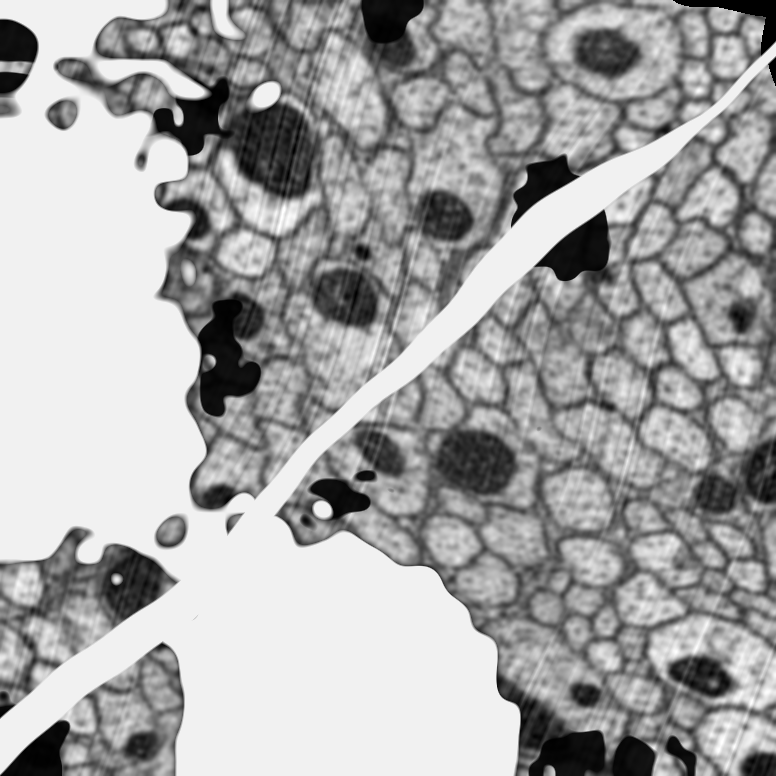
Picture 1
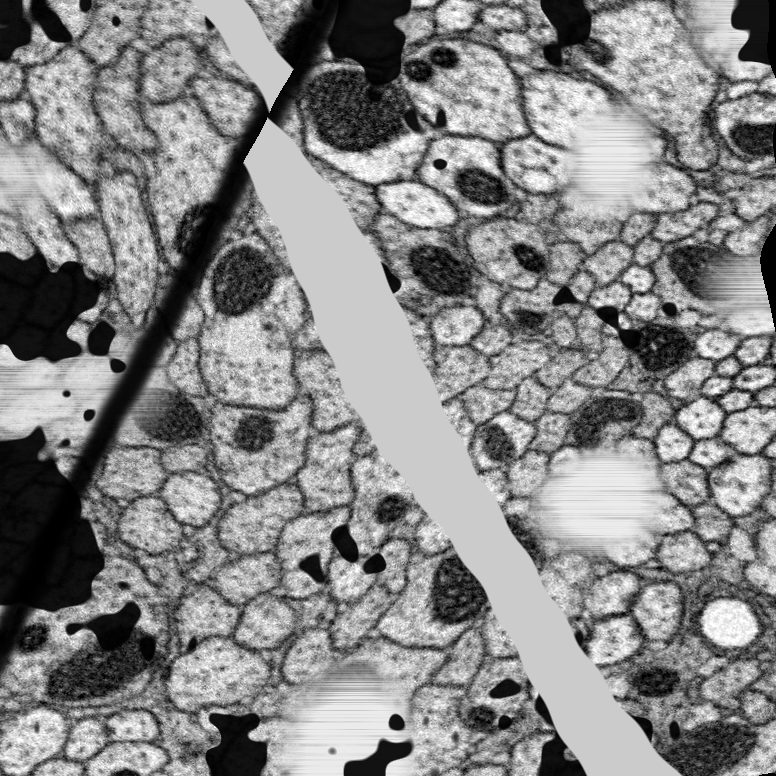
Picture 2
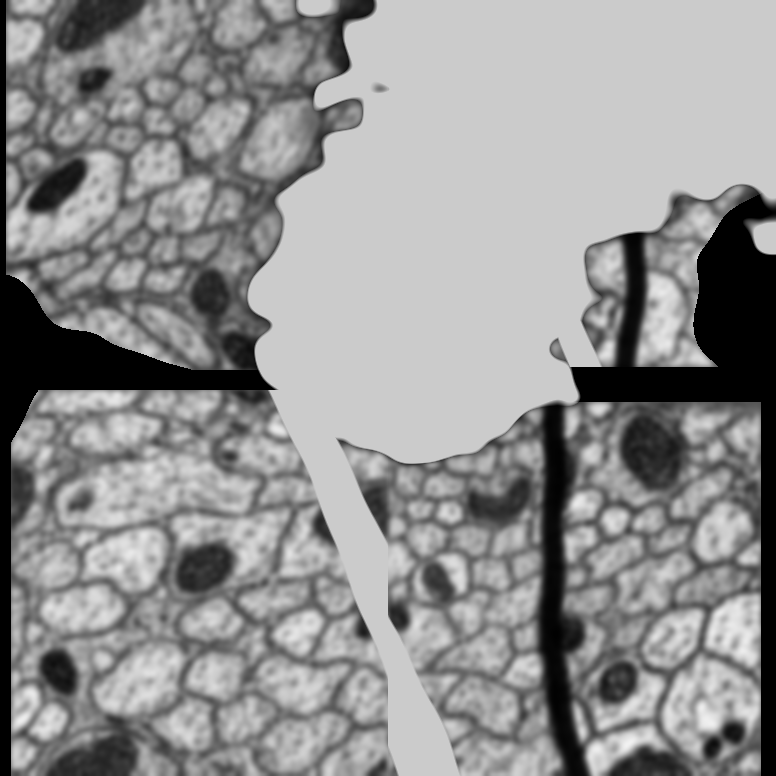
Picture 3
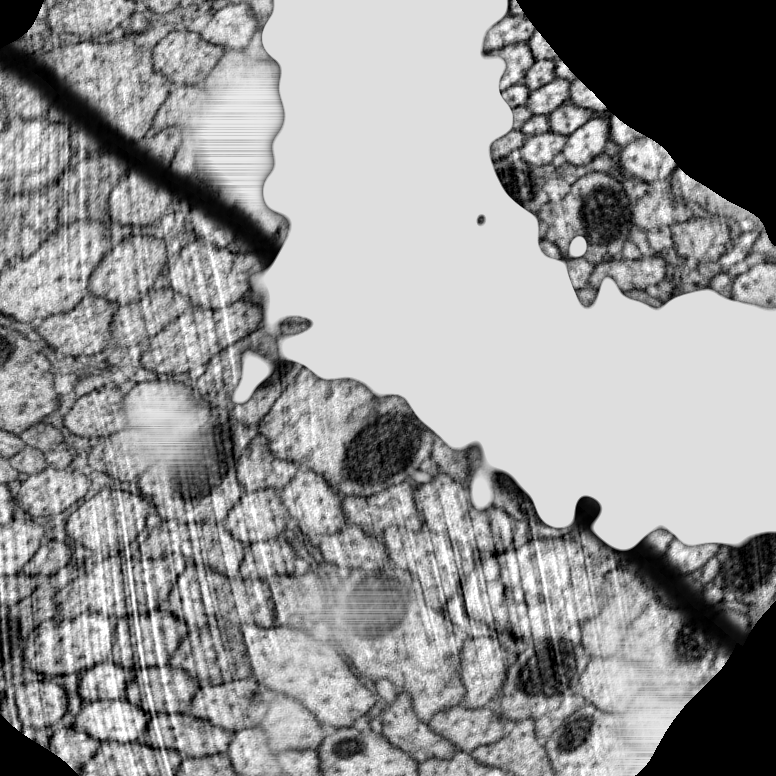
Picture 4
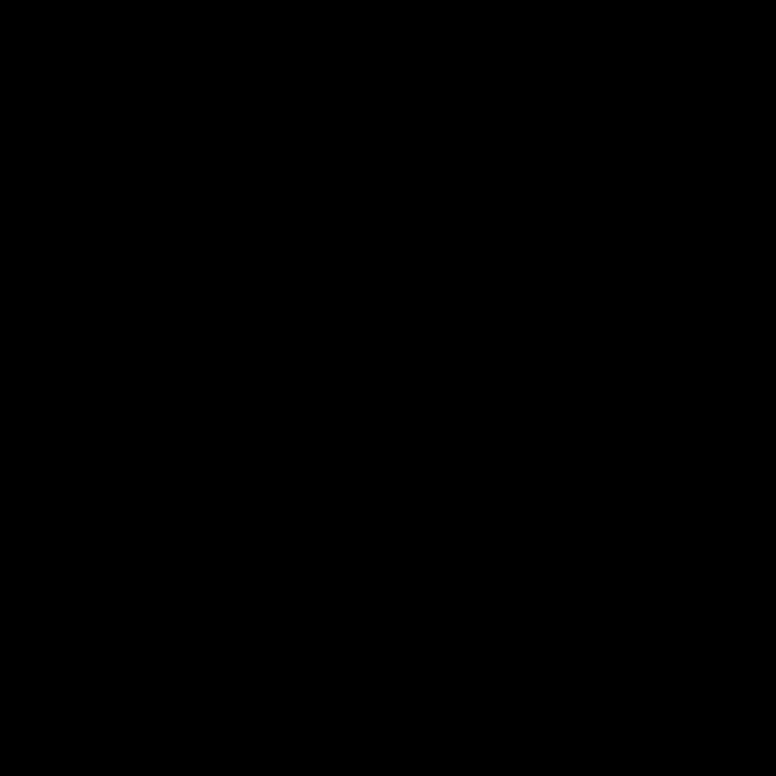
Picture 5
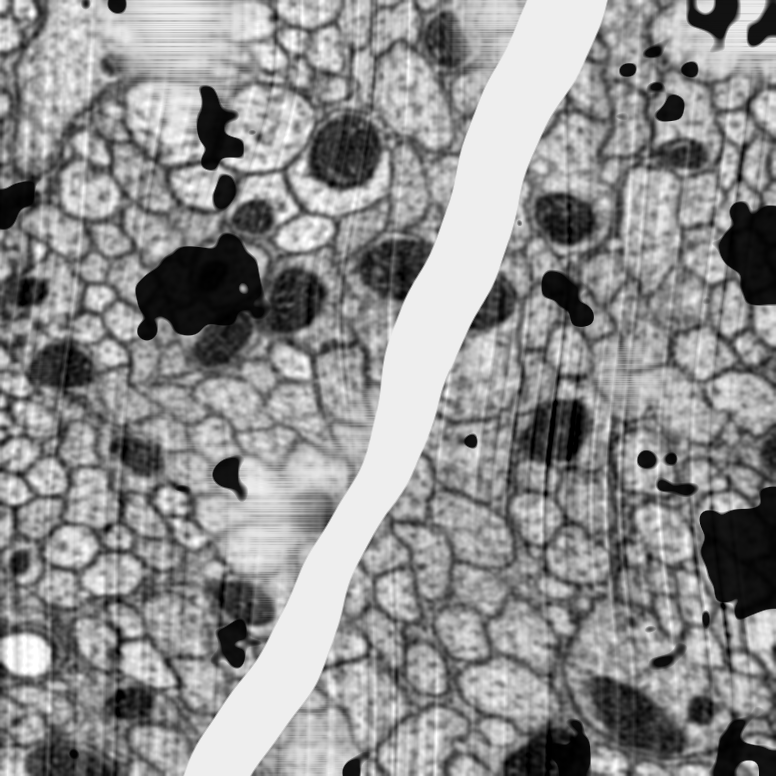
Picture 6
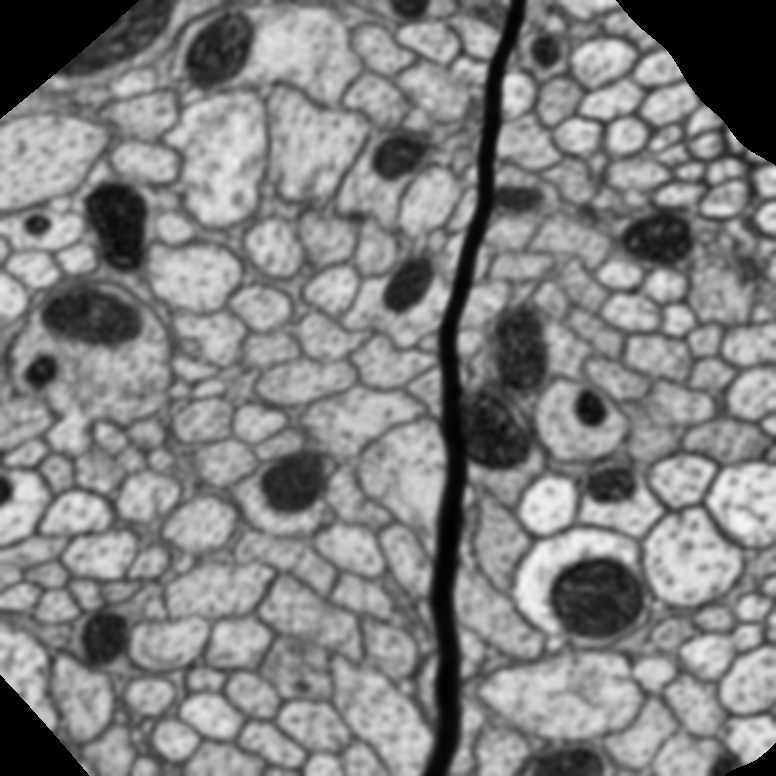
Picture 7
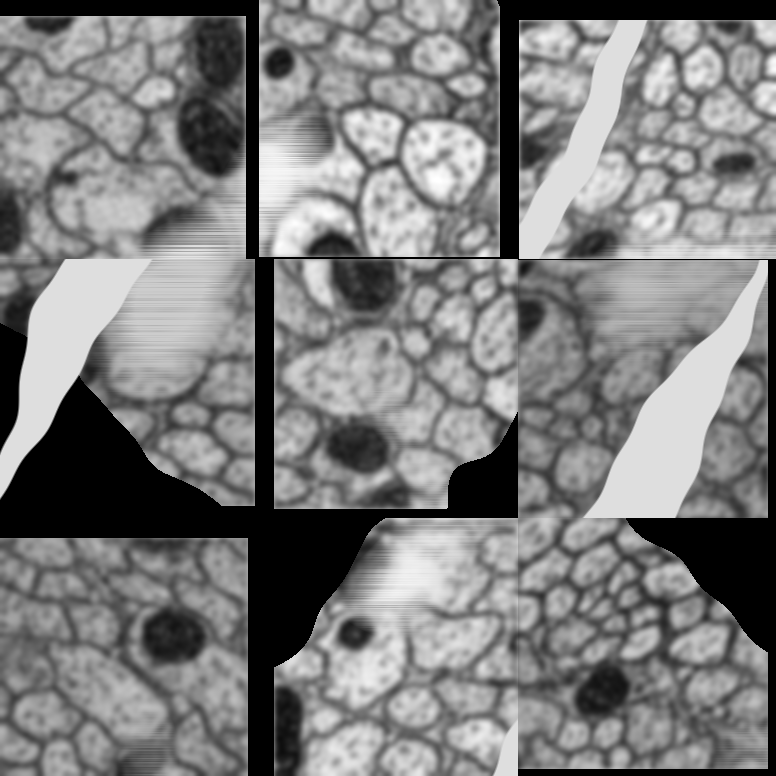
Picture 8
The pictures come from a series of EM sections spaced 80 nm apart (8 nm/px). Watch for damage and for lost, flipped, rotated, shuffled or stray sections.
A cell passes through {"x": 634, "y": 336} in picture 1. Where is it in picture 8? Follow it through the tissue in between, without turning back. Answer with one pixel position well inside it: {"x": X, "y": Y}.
{"x": 243, "y": 433}

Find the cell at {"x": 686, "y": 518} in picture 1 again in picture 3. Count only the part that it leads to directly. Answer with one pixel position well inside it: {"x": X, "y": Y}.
{"x": 195, "y": 250}

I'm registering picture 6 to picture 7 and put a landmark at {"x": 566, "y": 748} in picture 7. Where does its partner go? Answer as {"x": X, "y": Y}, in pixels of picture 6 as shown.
{"x": 437, "y": 61}

